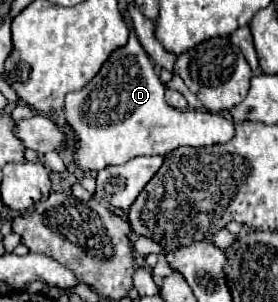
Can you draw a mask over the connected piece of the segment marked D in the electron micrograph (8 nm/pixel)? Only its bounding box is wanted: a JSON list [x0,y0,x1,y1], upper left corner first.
[64,31,234,173]

